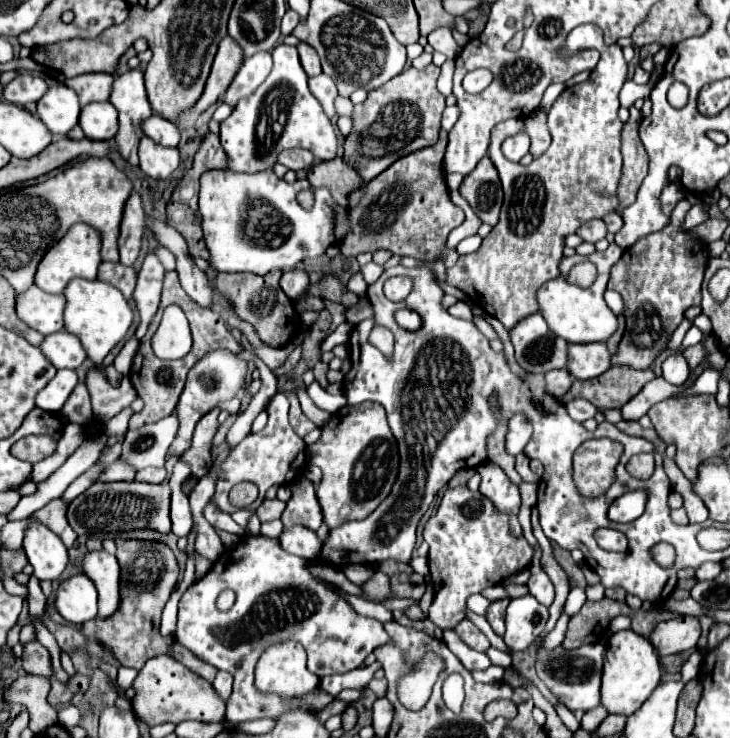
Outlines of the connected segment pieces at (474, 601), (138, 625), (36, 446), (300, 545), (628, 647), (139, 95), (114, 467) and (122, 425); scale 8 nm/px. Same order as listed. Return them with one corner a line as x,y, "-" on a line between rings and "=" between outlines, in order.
471,595
471,597
467,599
467,607
469,607
473,613
477,613
477,615
485,615
485,611
487,611
489,605
491,605
491,601
485,599
483,595
=
117,539
115,543
117,543
117,559
121,565
121,607
113,617
109,617
105,621
95,619
95,621
85,623
83,625
85,635
97,637
101,641
101,645
109,647
123,667
141,669
145,665
145,661
149,661
151,657
165,653
165,655
175,657
177,661
181,659
183,665
187,665
191,671
195,671
197,675
205,677
209,683
213,683
213,679
217,675
215,667
203,663
191,651
181,647
177,641
165,639
159,633
161,611
163,611
165,603
169,601
169,595
175,589
177,575
179,575
179,565
177,565
173,551
163,543
123,541
123,539
=
33,435
33,437
25,437
19,439
13,447
11,447
11,455
27,461
27,463
37,463
49,455
53,455
53,451
57,449
57,441
51,435
=
301,525
283,529
279,541
285,551
307,559
315,559
321,551
321,541
317,537
317,531
309,531
307,527
301,527
=
631,629
613,633
605,651
601,705
609,713
619,713
619,715
629,717
649,699
653,689
659,685
659,681
661,681
661,667
659,667
659,659
651,641
637,635
=
129,69
115,77
109,101
119,111
119,133
115,135
117,151
131,165
137,165
137,147
143,137
141,123
153,115
141,69
=
119,457
115,463
105,467
97,477
99,483
105,483
105,481
133,481
133,479
135,479
135,471
133,471
133,467
129,467
129,463
125,463
123,457
=
131,408
122,410
119,414
110,419
105,427
103,427
105,433
107,433
107,435
113,435
113,437
122,438
128,430
128,422
132,414
133,410

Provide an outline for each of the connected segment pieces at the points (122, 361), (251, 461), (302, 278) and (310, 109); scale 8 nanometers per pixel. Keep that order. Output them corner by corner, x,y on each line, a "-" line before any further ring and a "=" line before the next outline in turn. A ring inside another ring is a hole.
133,336
123,346
113,364
118,372
123,376
128,376
131,371
133,359
139,347
139,341
=
275,395
269,405
269,423
265,425
265,429
261,429
259,433
251,433
247,435
237,447
231,449
221,479
217,481
217,489
215,489
215,501
219,505
219,509
223,509
225,513
233,513
235,507
229,503
229,491
233,485
243,483
243,481
251,481
259,487
259,497
253,503
253,511
257,511
257,507
263,503
265,493
269,487
273,485
283,485
287,481
293,481
297,477
297,473
305,471
307,467
307,455
305,455
305,441
293,431
293,427
289,425
287,419
287,411
289,411
289,401
285,395
=
299,269
285,271
281,277
281,289
291,301
295,301
299,295
303,295
309,289
309,275
=
281,43
271,55
271,75
251,97
241,99
233,113
221,123
221,145
229,159
227,171
257,173
273,169
277,155
289,147
309,149
317,161
329,161
337,157
337,133
325,111
321,111
321,103
317,103
309,91
297,47

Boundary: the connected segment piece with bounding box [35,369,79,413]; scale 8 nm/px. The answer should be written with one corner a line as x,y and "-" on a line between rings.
59,369
57,375
51,379
51,383
37,393
35,405
43,411
53,411
53,413
61,411
63,403
69,399
69,395
71,395
71,391
75,389
77,383
79,383
77,371

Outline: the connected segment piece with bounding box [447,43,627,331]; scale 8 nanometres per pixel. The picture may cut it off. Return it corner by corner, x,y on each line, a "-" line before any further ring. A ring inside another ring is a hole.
617,43
603,47
601,59
597,67
591,71
589,79
565,89
563,95
569,95
569,97
559,95
557,101
553,103
549,111
549,131
551,131
553,143
549,145
547,153
537,157
527,167
505,159
501,153
501,143
507,137
519,133
524,128
524,120
511,118
493,127
489,157
495,169
499,171
503,193
505,193
501,219
491,229
491,233
483,239
481,247
475,253
461,255
457,265
447,269
447,283
461,289
465,295
469,295
477,305
481,305
485,313
497,317
507,331
511,331
513,323
519,323
523,317
539,311
537,291
541,289
543,283
559,275
565,237
575,233
589,219
603,219
609,213
617,213
617,207
619,207
617,187
619,187
621,167
623,167
623,159
621,159
623,123
617,111
619,111
619,91
625,83
625,75
627,75
627,63
623,59
621,47

